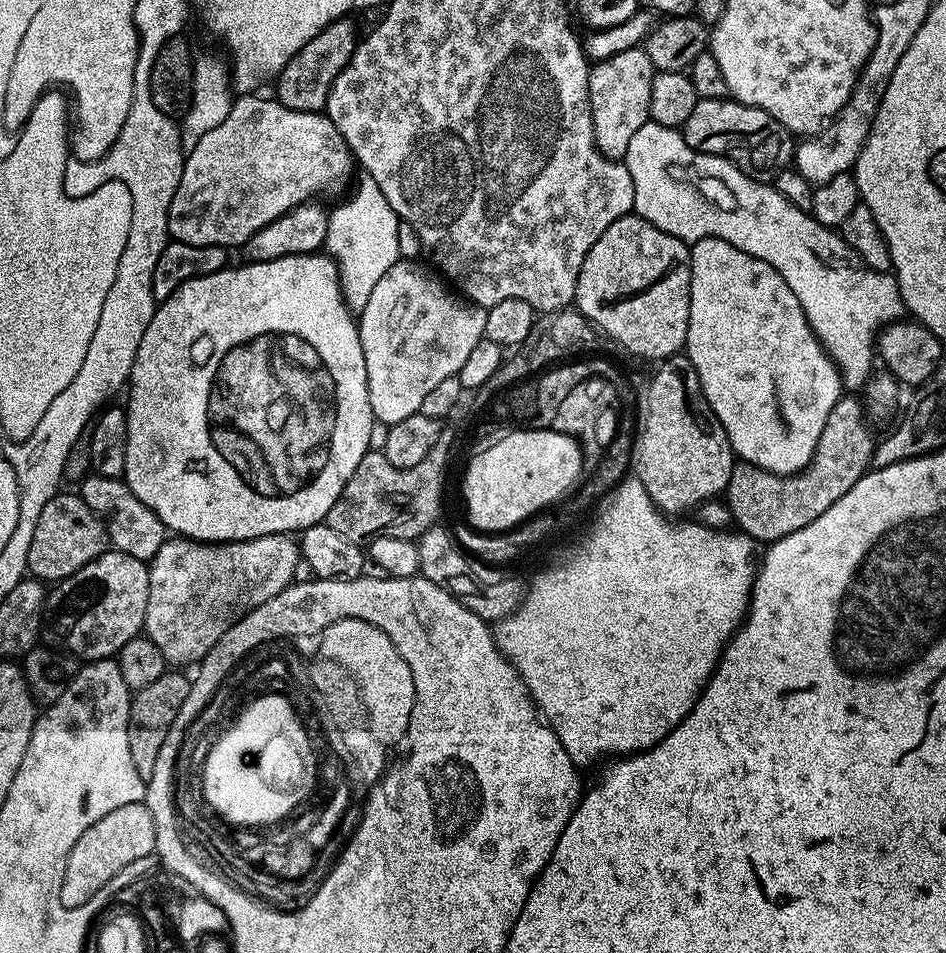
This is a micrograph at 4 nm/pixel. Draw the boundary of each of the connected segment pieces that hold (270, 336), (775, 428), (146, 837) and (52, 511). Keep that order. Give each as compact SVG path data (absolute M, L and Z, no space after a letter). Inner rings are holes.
M327 254L292 256L278 258L276 261L244 262L241 265L241 268L229 266L220 272L194 278L190 282L178 286L178 290L174 290L174 294L170 294L170 298L157 303L154 311L149 315L153 316L147 317L144 333L142 334L142 343L138 346L138 354L134 358L132 375L128 377L126 385L126 393L128 392L128 404L126 403L128 413L126 418L126 466L124 467L122 479L134 494L134 498L138 498L138 502L150 506L150 510L154 510L154 514L158 514L158 518L164 524L165 529L180 538L203 540L205 542L231 542L234 540L262 538L266 534L282 534L283 532L299 534L305 528L327 521L330 506L334 506L334 502L338 502L346 482L350 482L350 474L354 474L354 470L358 470L358 462L362 462L362 458L370 450L370 430L374 423L374 417L370 410L370 394L366 386L366 358L362 354L360 325L352 309L348 307L344 300L343 294L340 293L340 271L337 270L331 256Z
M707 236L695 241L691 245L690 251L692 253L690 258L690 322L686 334L686 355L698 374L702 394L706 398L710 410L714 410L718 422L722 422L722 426L730 438L733 453L743 463L753 464L756 468L766 470L770 474L793 476L794 473L801 472L812 460L818 440L822 438L822 432L830 418L830 412L834 410L834 406L841 398L840 369L830 359L828 351L821 346L819 338L814 334L814 330L802 310L802 305L798 302L798 298L794 298L794 290L790 290L790 286L786 286L782 274L778 274L778 270L774 270L774 266L770 266L770 262L762 262L762 258L754 258L750 254L746 254L746 250L738 250L738 246L730 246L730 242L722 242L722 238L717 236Z
M140 801L120 806L83 831L67 859L66 872L59 890L64 909L83 908L94 894L103 891L120 872L134 861L145 861L156 849L154 818L147 803Z
M67 490L50 496L42 508L42 516L36 520L34 534L30 538L28 551L28 572L41 582L59 582L70 578L86 562L94 562L106 550L109 543L104 524L96 517L94 510L86 506L79 494L72 496ZM52 580L52 581L48 581Z

